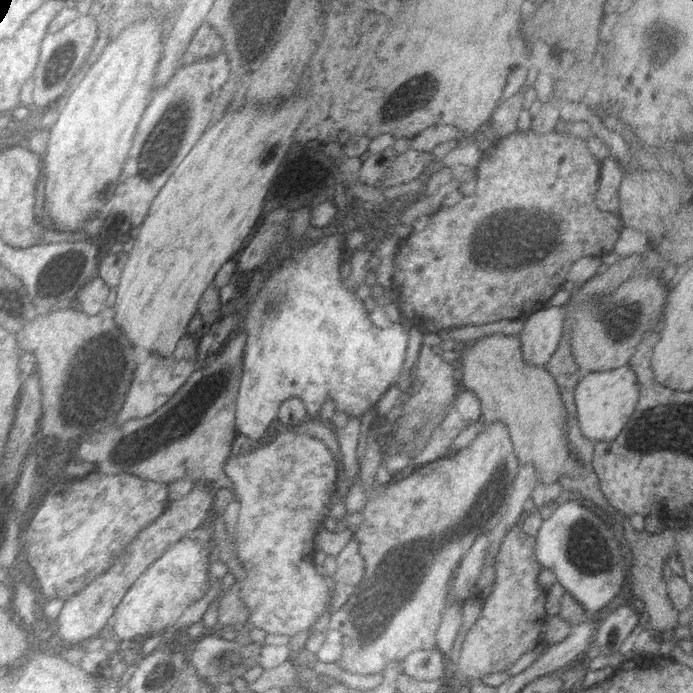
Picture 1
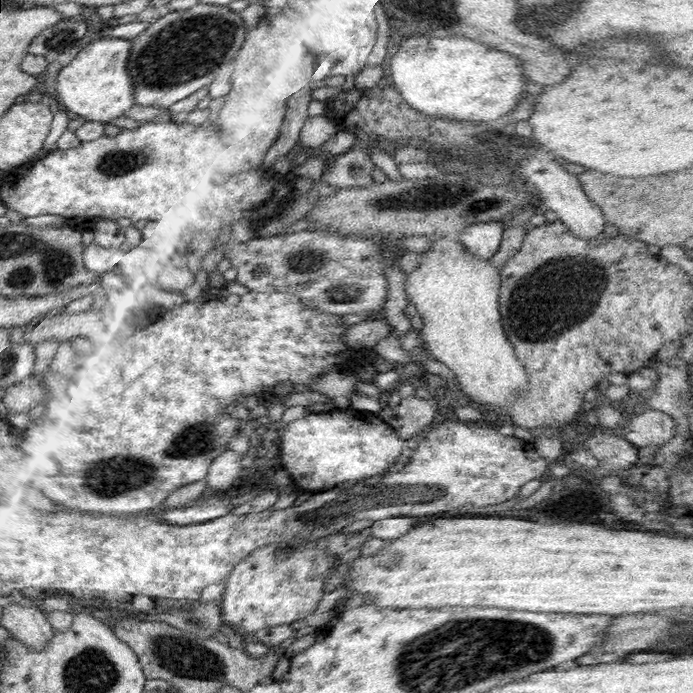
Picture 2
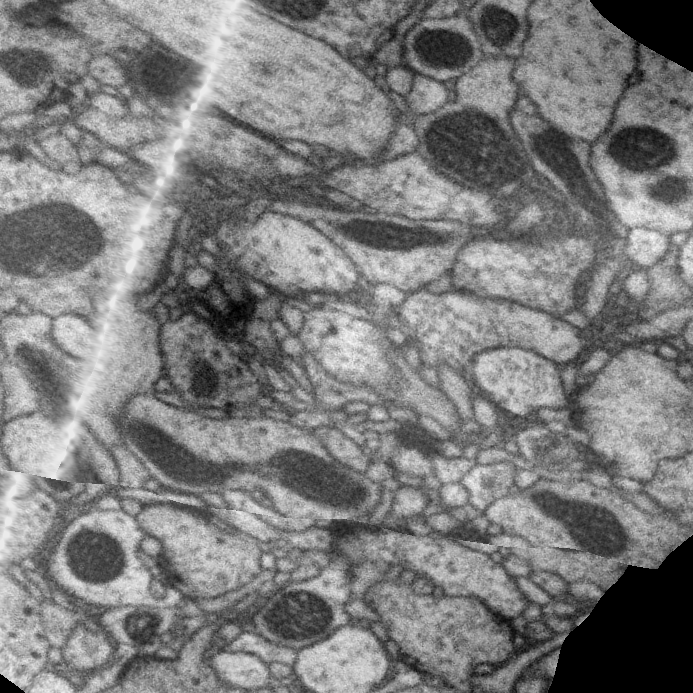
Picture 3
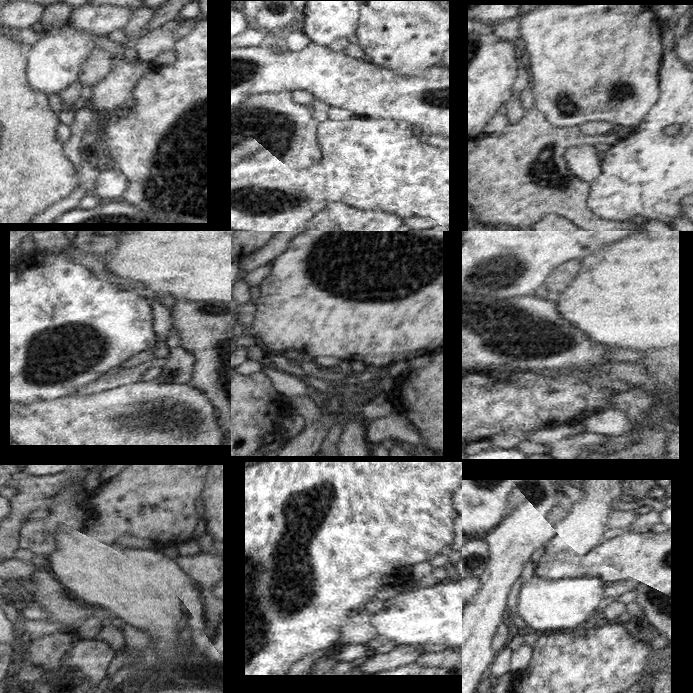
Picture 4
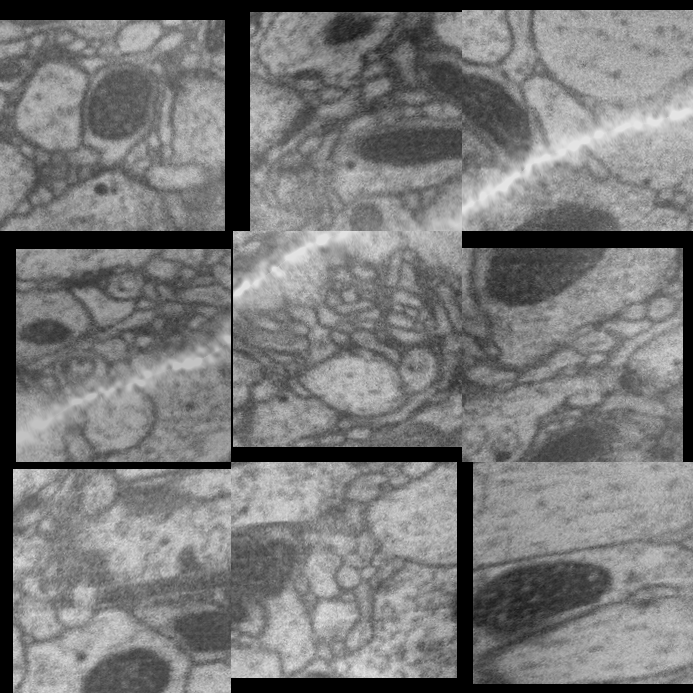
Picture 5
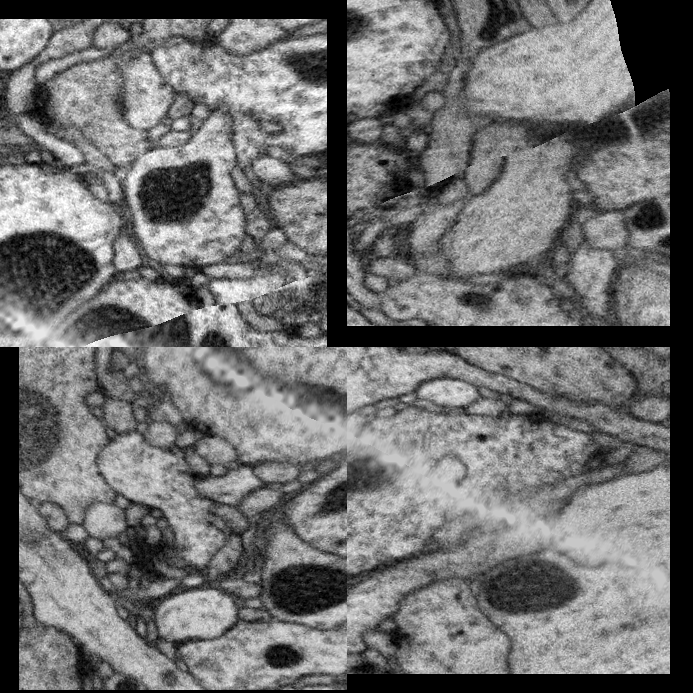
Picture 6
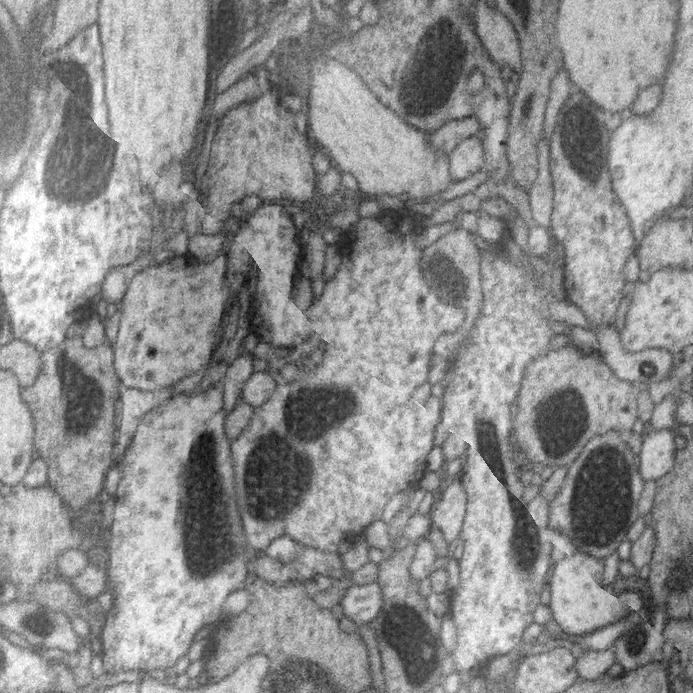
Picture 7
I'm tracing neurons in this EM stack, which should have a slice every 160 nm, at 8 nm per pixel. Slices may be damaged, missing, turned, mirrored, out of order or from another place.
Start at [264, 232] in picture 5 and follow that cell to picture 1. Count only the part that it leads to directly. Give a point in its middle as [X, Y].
[349, 567]

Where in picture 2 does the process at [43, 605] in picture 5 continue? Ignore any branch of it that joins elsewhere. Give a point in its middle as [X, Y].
[27, 625]

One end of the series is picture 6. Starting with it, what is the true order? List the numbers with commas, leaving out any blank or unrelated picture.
6, 4, 7, 2, 5, 3, 1

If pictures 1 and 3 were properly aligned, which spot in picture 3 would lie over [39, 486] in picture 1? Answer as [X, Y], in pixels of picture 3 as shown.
[556, 216]

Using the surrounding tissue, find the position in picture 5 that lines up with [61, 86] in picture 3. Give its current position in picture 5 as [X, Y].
[624, 386]

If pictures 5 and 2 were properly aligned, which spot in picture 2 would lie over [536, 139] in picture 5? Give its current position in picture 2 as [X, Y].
[527, 195]

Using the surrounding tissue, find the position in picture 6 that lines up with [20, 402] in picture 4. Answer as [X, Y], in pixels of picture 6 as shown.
[269, 37]

